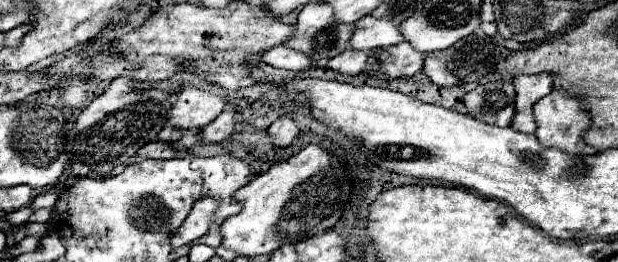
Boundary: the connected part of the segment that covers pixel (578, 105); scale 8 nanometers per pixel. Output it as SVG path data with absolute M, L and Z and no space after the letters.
M555 89L533 105L533 115L537 121L535 135L543 147L565 149L575 155L593 155L595 153L595 151L589 151L589 145L583 141L583 133L591 127L591 115L583 107L583 101L577 95Z

